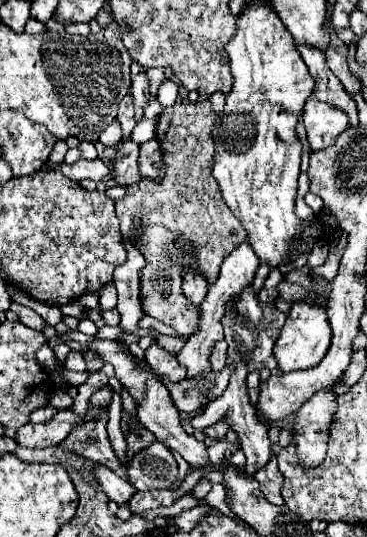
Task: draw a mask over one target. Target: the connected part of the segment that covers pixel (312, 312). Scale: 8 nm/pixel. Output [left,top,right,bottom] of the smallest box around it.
[273,303,331,373]

